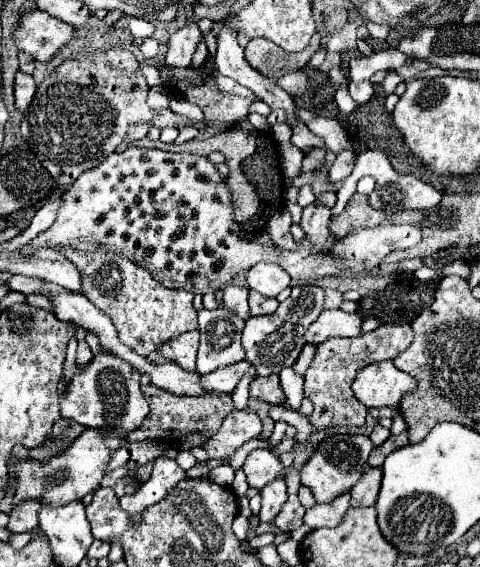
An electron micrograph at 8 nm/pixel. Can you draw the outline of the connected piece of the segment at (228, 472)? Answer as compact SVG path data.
M219 466L219 468L211 468L209 480L211 480L213 484L219 484L219 486L229 488L231 482L233 482L233 474L235 474L235 472L233 472L231 466Z

